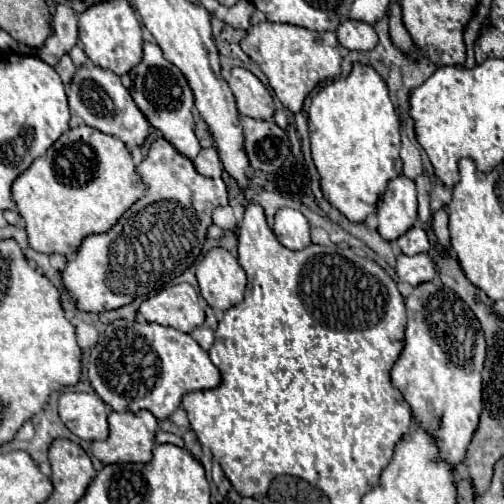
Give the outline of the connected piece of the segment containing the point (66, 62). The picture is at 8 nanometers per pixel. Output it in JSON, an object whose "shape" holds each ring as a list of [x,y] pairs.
{"shape":[[[70,57],[60,59],[60,63],[58,63],[54,69],[60,73],[60,77],[62,77],[62,83],[64,83],[64,85],[68,85],[68,83],[72,81],[74,73],[76,73],[76,67],[74,67],[74,63],[70,61]]]}

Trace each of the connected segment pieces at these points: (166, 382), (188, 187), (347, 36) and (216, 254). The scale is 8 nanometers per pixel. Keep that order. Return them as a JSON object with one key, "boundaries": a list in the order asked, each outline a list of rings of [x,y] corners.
{"boundaries":[[[[116,319],[106,327],[104,337],[90,351],[90,383],[114,411],[148,409],[158,421],[180,407],[180,399],[190,391],[214,389],[220,371],[208,353],[188,335],[158,323],[138,323]]],[[[158,139],[152,143],[148,157],[136,167],[136,173],[146,185],[146,195],[138,199],[108,233],[86,237],[76,255],[62,271],[62,283],[74,295],[76,307],[80,311],[102,313],[108,309],[118,309],[132,303],[136,297],[146,297],[164,289],[174,277],[184,273],[184,269],[188,269],[198,259],[208,225],[212,223],[212,211],[218,205],[228,203],[226,189],[214,185],[214,179],[196,173],[192,161],[178,153],[166,139]]],[[[348,19],[338,27],[336,35],[340,45],[350,51],[370,51],[376,47],[376,31],[364,21]]],[[[224,247],[210,249],[196,269],[200,295],[210,307],[222,311],[234,307],[244,299],[246,273],[238,257]]]]}

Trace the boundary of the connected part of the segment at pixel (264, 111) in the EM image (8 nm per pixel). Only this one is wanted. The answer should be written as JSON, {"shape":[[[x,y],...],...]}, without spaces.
{"shape":[[[234,67],[228,85],[234,93],[240,115],[248,115],[254,119],[272,119],[274,115],[272,95],[254,73],[242,67]]]}

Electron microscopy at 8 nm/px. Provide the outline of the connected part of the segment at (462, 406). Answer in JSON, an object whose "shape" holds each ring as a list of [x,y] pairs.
{"shape":[[[438,277],[414,287],[406,299],[406,343],[392,367],[392,385],[412,407],[414,423],[432,433],[440,461],[454,469],[464,463],[466,447],[482,413],[482,369],[486,341],[476,315]]]}

